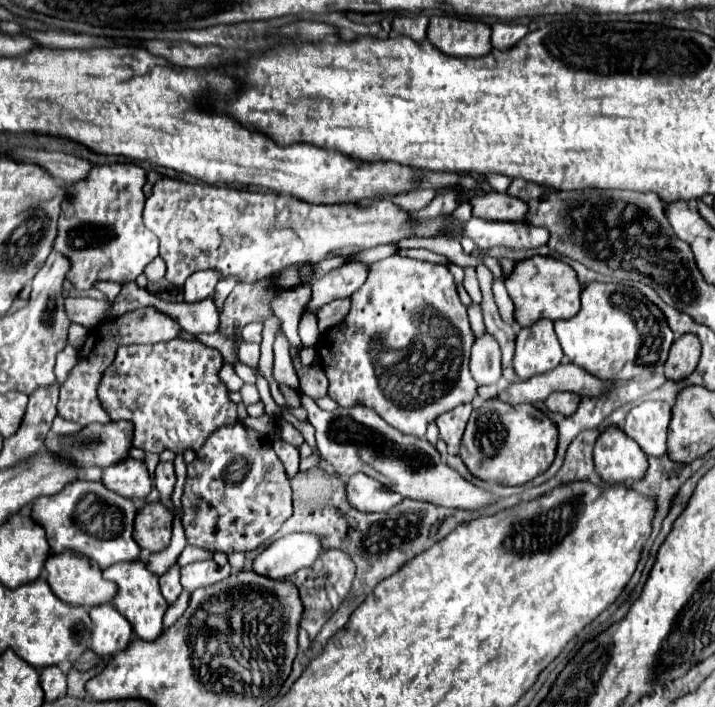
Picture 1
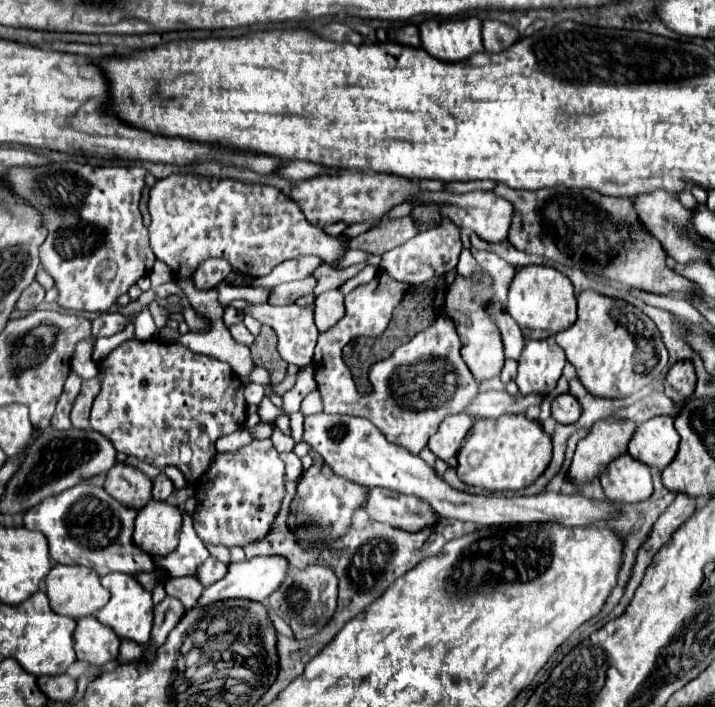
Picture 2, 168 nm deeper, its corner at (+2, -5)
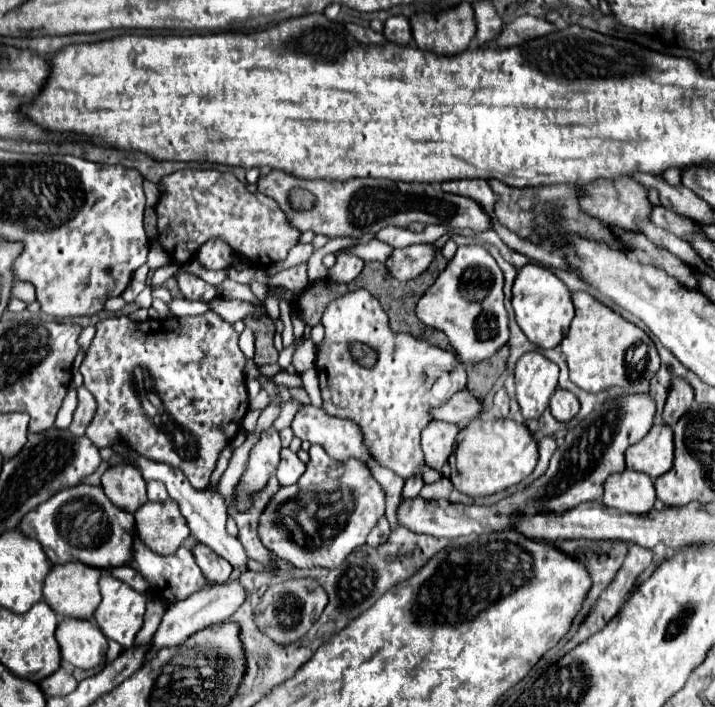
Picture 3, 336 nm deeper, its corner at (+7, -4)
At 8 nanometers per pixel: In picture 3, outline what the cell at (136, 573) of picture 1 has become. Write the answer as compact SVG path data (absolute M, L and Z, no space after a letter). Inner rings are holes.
M103 572L101 574L99 588L101 588L101 598L103 600L101 600L99 608L93 614L95 624L101 628L101 632L107 638L119 642L123 648L131 648L133 642L135 642L137 632L143 626L143 614L145 614L145 600L147 600L147 596L135 592L129 584L125 584L121 580L117 580L115 576L111 576L111 572Z

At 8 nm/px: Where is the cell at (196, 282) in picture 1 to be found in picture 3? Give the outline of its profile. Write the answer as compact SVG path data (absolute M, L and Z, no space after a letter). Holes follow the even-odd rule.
M205 242L197 254L197 262L207 270L223 270L235 262L235 256L231 254L231 248L225 242Z

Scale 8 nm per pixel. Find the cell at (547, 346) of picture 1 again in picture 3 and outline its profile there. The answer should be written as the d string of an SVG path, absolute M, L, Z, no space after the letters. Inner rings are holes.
M527 352L515 366L515 390L523 418L539 418L557 388L559 366L539 352Z

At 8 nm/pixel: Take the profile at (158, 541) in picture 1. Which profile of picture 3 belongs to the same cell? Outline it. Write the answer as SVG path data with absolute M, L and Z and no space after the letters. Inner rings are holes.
M145 502L135 512L139 540L157 554L175 554L183 540L189 538L189 526L175 502Z

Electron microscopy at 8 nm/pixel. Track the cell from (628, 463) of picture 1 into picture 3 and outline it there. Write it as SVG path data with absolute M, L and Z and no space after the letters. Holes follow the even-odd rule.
M635 470L611 474L605 482L603 504L619 512L643 514L643 510L651 510L655 504L653 480L647 474Z

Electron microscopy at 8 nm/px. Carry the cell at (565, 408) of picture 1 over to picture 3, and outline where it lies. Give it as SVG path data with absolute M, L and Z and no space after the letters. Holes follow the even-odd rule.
M555 390L555 394L551 396L551 402L549 402L549 408L551 408L551 414L555 420L569 422L579 412L579 400L575 394L571 394L567 390Z

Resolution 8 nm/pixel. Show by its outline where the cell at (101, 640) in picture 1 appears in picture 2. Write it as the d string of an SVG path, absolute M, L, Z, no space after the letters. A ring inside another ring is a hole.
M96 617L76 619L74 651L78 661L102 667L104 663L116 661L118 647L120 639L116 637L116 633L110 627L98 623Z

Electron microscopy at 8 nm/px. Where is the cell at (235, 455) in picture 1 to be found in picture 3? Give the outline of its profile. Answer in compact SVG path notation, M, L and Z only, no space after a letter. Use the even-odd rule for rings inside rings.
M269 428L261 434L259 442L251 448L249 460L245 466L245 472L241 474L239 484L235 486L235 508L239 512L245 512L253 506L253 498L267 486L269 476L279 466L279 452L281 452L281 440L277 430Z

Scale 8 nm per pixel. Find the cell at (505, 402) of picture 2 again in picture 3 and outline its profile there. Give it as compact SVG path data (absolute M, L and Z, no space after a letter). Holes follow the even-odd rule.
M461 390L457 394L453 394L443 406L431 410L435 420L445 420L445 422L469 422L481 416L481 412L485 410L485 402L481 398L477 398L471 390Z

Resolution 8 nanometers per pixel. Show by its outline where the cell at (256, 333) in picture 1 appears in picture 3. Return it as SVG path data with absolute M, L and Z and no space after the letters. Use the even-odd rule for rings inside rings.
M207 312L201 316L185 316L185 318L175 318L175 320L145 320L145 322L133 322L127 316L115 316L115 318L107 318L101 320L97 324L97 334L87 350L87 356L79 368L79 372L85 378L85 388L93 394L93 398L97 400L97 410L95 416L91 420L91 424L87 426L87 438L99 448L99 446L111 446L111 444L125 444L129 446L133 452L137 452L143 458L155 460L155 462L163 462L169 464L173 468L183 470L183 474L187 476L187 480L191 482L193 488L203 490L209 484L211 472L215 470L215 462L219 452L237 436L243 416L249 410L249 396L247 396L247 386L245 386L245 374L243 374L243 366L245 366L245 354L239 348L239 334L235 332L235 328L225 322L219 314L215 312Z

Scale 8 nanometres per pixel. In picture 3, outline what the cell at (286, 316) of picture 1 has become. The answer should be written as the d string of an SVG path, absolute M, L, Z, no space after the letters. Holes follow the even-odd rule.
M175 298L169 302L169 310L173 316L197 316L209 312L209 304L205 302L189 302L185 298Z

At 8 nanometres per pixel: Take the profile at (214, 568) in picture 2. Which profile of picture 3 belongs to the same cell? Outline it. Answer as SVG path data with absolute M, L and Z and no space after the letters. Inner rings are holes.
M195 544L193 546L193 554L195 554L195 562L197 566L201 568L203 576L209 580L209 582L225 582L231 572L233 572L233 566L219 558L209 546L203 546L203 544Z

